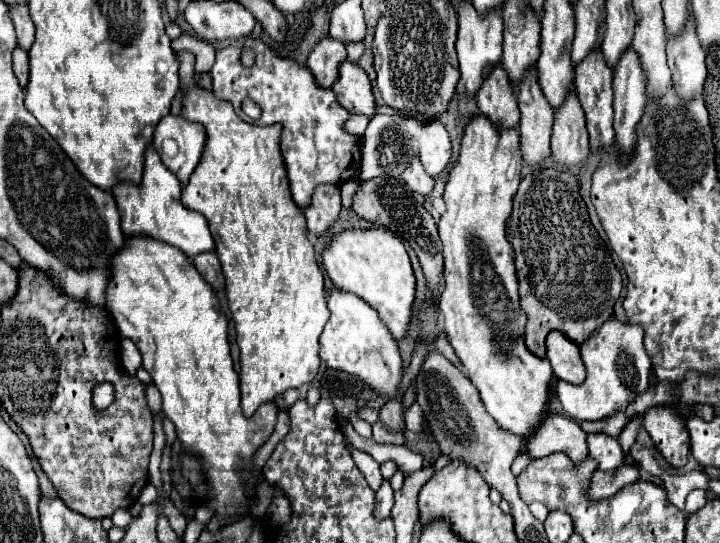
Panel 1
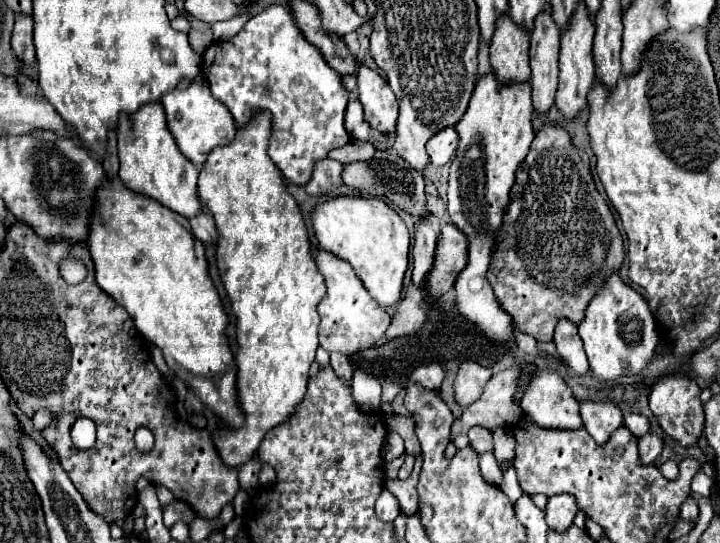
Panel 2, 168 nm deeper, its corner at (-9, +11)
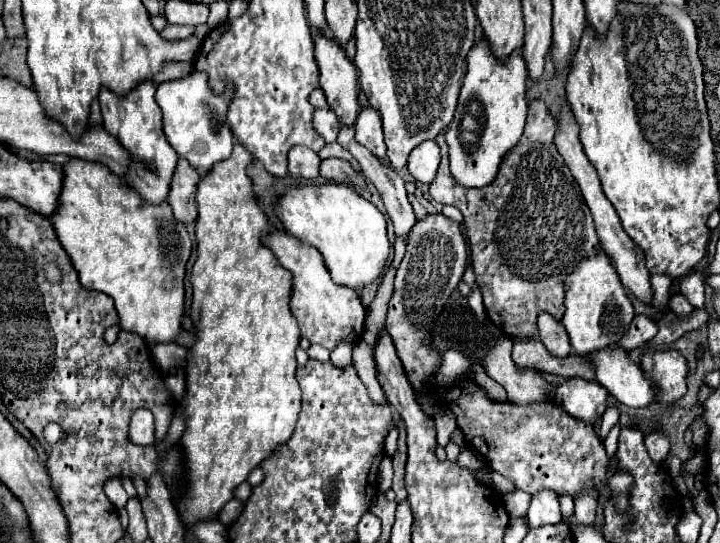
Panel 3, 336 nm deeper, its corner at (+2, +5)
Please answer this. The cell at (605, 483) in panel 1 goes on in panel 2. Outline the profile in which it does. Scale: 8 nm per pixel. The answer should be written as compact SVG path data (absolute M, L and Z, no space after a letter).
M648 433L648 435L640 437L640 441L638 441L638 451L640 451L642 463L648 463L648 465L654 463L656 457L662 453L662 447L664 447L664 443L662 443L662 439L660 439L658 435Z

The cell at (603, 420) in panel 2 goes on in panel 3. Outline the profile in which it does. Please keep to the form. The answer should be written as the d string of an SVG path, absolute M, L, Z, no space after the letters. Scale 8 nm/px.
M573 377L557 387L555 401L577 421L597 425L607 409L607 389L597 381Z

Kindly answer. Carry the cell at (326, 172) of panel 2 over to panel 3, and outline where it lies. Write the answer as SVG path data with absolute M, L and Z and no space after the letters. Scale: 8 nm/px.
M297 145L289 151L289 173L293 179L313 181L315 177L319 177L319 165L321 165L319 155L307 147Z

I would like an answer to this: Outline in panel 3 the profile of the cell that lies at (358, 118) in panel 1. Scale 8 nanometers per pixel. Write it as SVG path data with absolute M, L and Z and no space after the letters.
M327 107L327 109L315 109L313 125L315 125L317 133L323 135L323 139L325 139L327 143L335 143L335 141L337 141L341 121L337 119L337 113L335 113L335 111L331 111L329 107Z

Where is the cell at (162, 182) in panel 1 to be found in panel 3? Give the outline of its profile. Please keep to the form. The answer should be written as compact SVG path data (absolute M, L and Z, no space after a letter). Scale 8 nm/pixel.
M147 81L141 83L135 91L131 91L127 97L117 97L111 91L103 89L99 93L101 113L103 113L103 127L107 133L111 133L127 151L131 157L131 165L125 173L125 183L131 191L137 191L141 199L145 199L151 205L161 205L167 199L171 177L175 173L175 165L179 161L179 155L173 151L173 147L167 143L161 127L161 109L155 103L155 83Z

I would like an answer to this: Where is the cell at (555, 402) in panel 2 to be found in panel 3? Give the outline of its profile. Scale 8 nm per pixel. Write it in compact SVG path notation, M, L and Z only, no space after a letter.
M501 337L497 345L487 353L483 367L489 377L505 387L511 403L531 405L547 403L553 399L555 387L547 383L539 371L515 367L511 361L511 339L507 337Z

